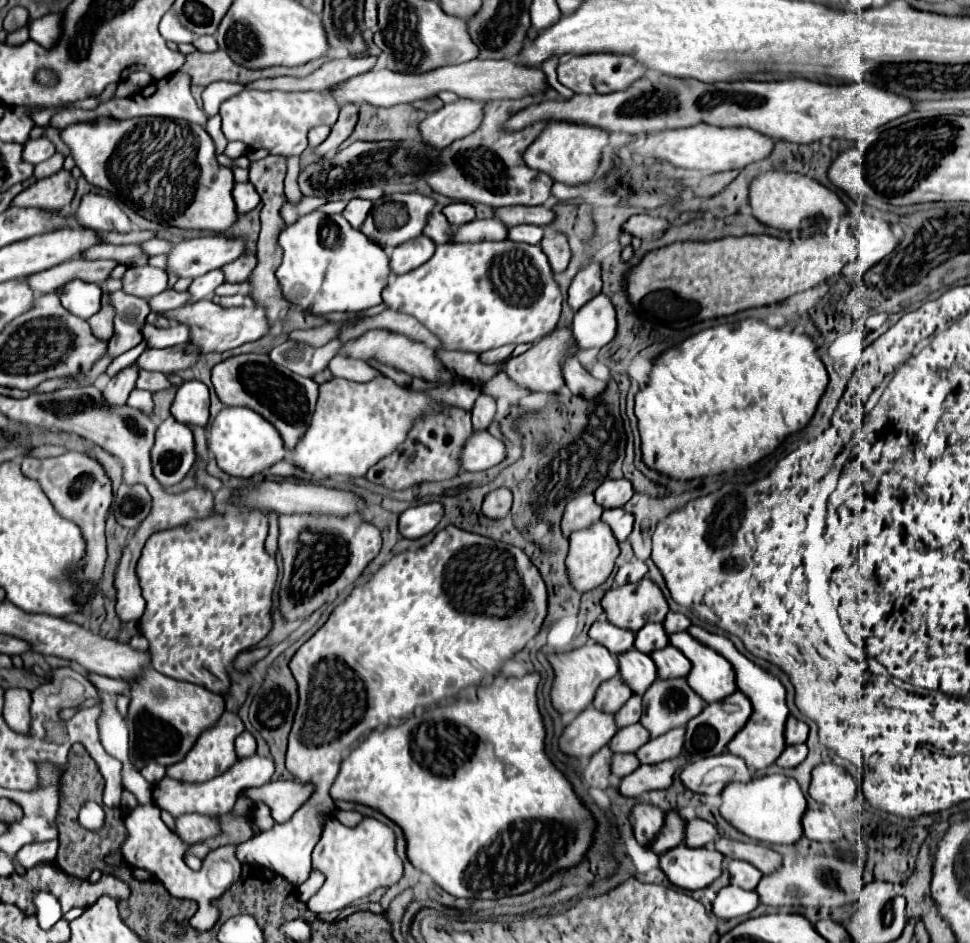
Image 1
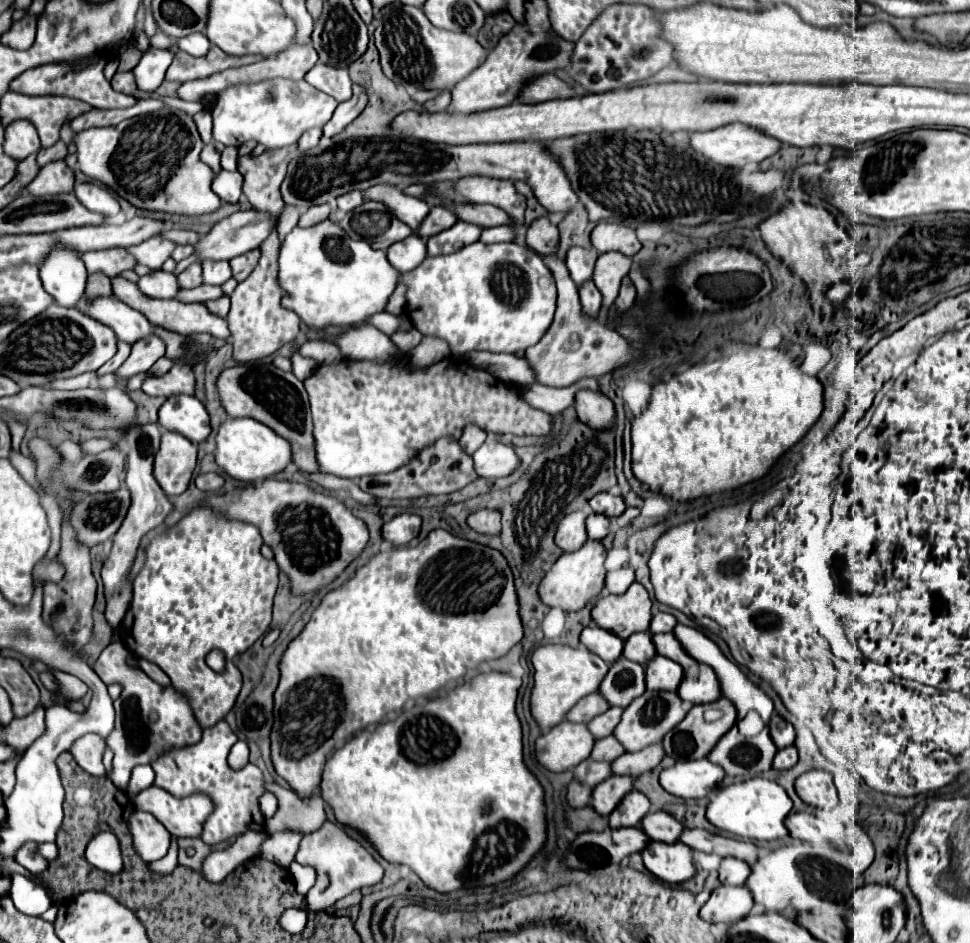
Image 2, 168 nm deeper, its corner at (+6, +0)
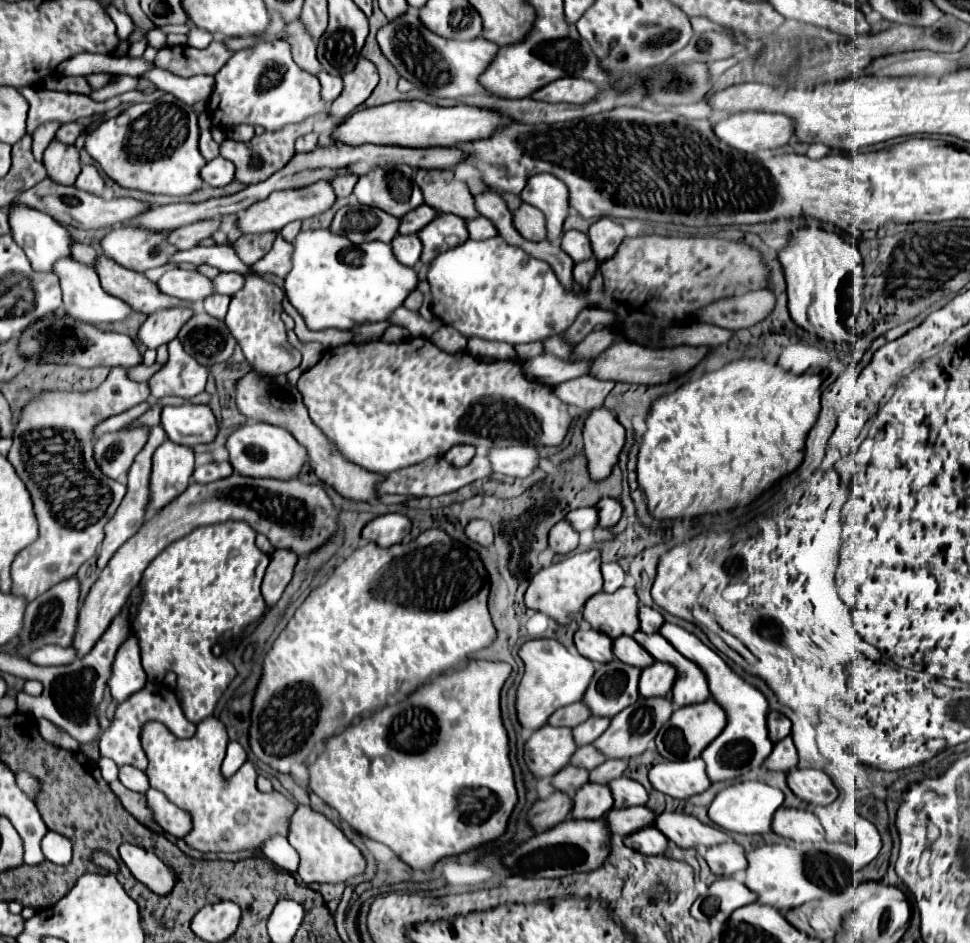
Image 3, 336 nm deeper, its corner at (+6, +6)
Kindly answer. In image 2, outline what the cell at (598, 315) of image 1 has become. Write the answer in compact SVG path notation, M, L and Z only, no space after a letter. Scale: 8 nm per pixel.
M586 282L580 286L580 304L582 304L582 312L590 318L596 318L600 308L602 308L602 294L600 290L594 286L594 282Z

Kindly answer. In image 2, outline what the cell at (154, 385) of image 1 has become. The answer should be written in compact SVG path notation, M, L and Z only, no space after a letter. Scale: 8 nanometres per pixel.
M174 364L164 376L146 376L142 390L148 396L174 396L174 394L194 394L194 374L192 368Z

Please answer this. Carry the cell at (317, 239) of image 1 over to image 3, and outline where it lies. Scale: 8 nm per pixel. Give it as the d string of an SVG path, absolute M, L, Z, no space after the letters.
M308 230L296 236L294 248L292 270L286 276L286 294L310 330L350 330L366 322L388 320L418 286L414 268L398 262L390 244L384 242L352 244L330 230Z

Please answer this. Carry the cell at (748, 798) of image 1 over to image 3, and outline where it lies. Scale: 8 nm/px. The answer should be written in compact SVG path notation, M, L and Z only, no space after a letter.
M740 782L724 788L714 802L708 808L708 818L728 830L728 832L740 832L740 834L766 834L770 832L772 816L782 806L784 794L778 788L772 788L764 782Z

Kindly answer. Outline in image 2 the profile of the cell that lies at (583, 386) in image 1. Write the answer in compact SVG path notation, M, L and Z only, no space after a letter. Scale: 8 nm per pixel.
M580 390L574 400L574 408L578 412L578 418L588 424L590 428L602 430L612 424L614 418L614 404L612 400L602 392L592 390Z

